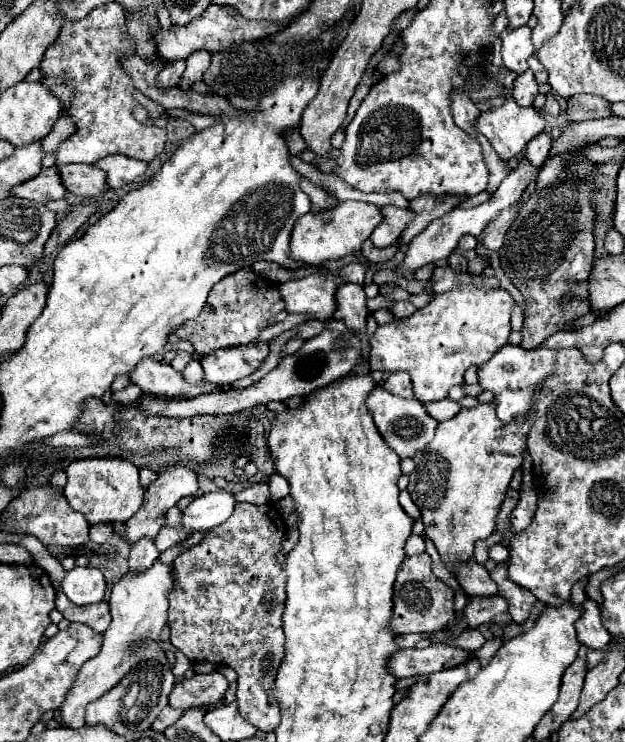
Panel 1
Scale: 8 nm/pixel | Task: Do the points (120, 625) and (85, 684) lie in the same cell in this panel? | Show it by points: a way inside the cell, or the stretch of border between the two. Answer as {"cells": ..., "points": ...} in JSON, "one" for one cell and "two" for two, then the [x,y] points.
{"cells":"one","points":[[94,679]]}

